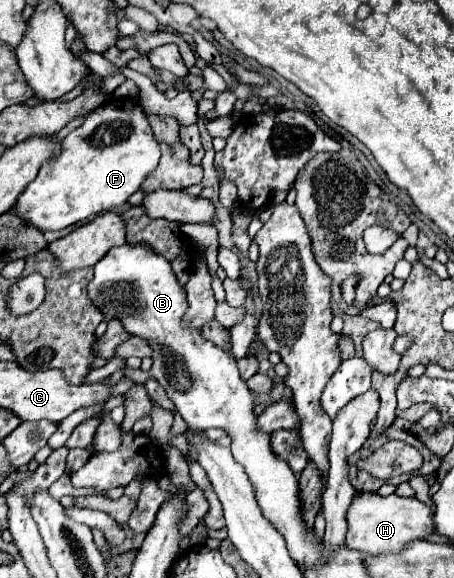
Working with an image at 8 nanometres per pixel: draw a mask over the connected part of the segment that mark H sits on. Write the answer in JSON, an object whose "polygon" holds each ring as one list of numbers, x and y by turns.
{"polygon":[[360,492,354,496,348,508,348,532,346,546,364,552,366,556,380,556,390,552,402,552,410,540,420,540,436,532,434,512,418,498,402,498,396,494,378,496,376,492]]}

